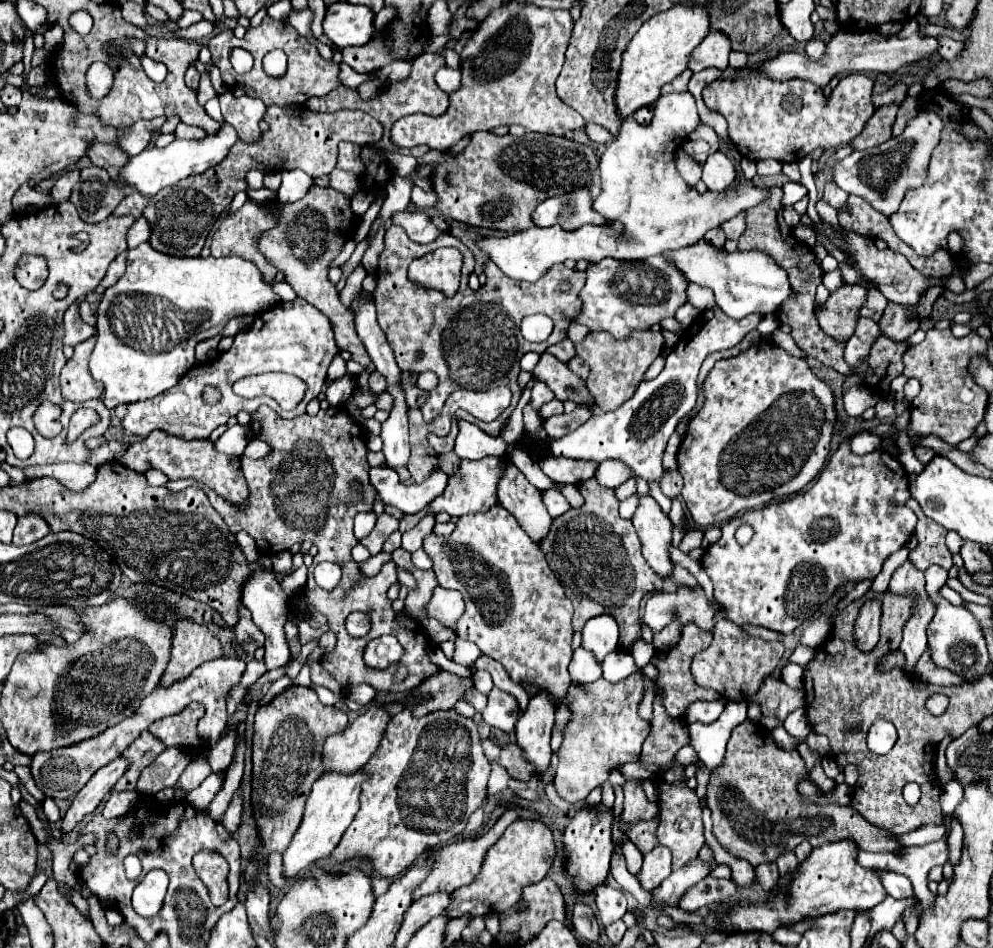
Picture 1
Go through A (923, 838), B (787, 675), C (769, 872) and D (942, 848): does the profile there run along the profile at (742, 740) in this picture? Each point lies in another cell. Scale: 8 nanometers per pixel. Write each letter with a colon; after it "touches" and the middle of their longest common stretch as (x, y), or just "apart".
A: touches (899, 842)
B: apart
C: touches (764, 862)
D: touches (881, 852)

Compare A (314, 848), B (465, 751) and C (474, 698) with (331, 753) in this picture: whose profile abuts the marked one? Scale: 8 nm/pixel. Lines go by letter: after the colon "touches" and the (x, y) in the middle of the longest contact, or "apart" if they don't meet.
A: touches (345, 773)
B: touches (380, 742)
C: apart

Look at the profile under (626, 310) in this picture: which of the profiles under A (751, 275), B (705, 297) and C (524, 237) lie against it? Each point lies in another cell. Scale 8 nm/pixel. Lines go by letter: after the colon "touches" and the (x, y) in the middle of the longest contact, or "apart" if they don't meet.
A: touches (678, 269)
B: touches (685, 292)
C: touches (630, 260)

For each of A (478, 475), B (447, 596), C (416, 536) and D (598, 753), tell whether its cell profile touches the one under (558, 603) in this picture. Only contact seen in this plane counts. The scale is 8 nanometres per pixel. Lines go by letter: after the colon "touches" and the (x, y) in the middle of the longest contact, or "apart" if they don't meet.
A: touches (478, 512)
B: touches (462, 598)
C: touches (424, 538)
D: touches (567, 691)

